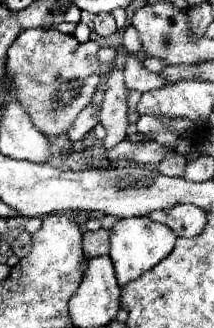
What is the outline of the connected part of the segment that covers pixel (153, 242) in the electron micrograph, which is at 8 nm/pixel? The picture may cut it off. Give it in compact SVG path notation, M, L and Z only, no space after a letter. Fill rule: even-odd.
M148 216L118 220L110 230L110 258L114 262L118 286L124 288L130 280L136 280L144 272L154 268L162 258L166 258L166 254L170 254L174 242L176 234L168 226L152 222Z

